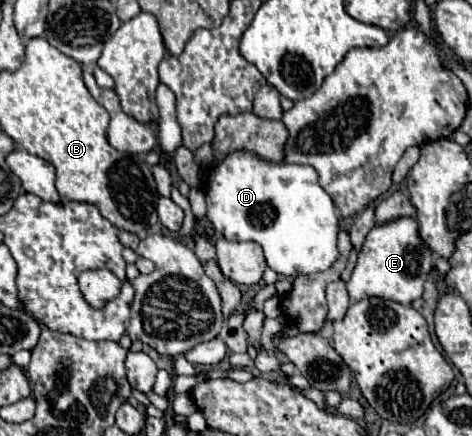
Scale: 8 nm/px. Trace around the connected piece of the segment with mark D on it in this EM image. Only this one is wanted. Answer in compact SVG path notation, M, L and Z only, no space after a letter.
M234 152L210 170L210 184L206 186L206 218L214 230L228 240L254 240L262 246L268 266L286 276L296 278L300 274L316 274L328 270L338 258L338 212L332 198L318 182L318 172L312 166L296 164L270 164L256 158L252 152Z

